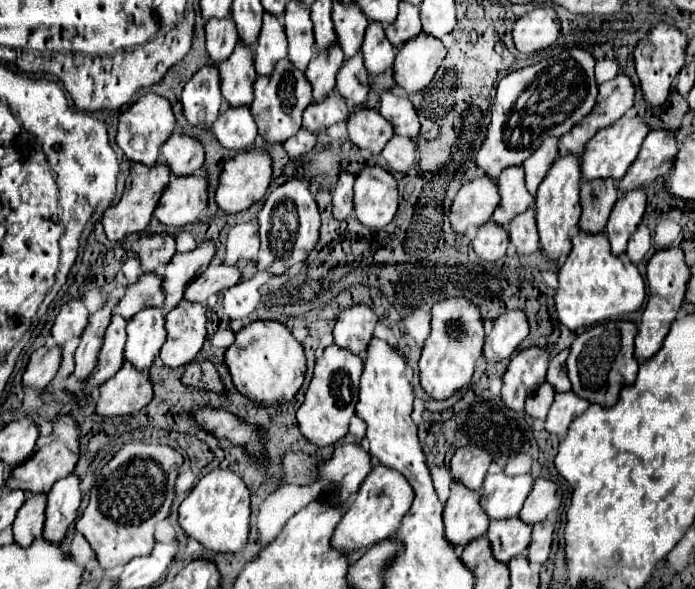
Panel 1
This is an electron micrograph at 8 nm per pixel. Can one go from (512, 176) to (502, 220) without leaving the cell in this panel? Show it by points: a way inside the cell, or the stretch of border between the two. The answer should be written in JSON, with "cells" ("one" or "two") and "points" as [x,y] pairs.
{"cells":"one","points":[[509,203],[504,218]]}

